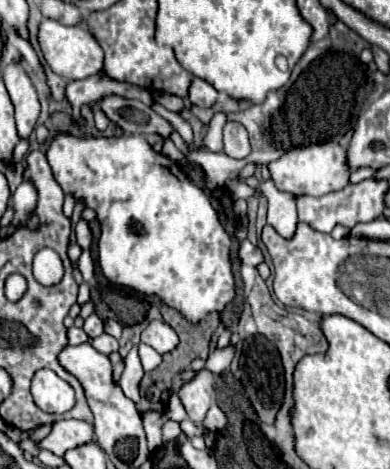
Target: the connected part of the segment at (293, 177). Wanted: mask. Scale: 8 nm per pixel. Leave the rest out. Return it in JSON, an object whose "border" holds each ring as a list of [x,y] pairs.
{"border":[[[326,141],[326,143],[292,149],[278,161],[270,163],[268,167],[270,167],[276,189],[288,191],[294,195],[320,197],[324,193],[344,189],[350,183],[350,167],[348,167],[348,157],[346,157],[346,147],[342,147],[336,141]]]}

